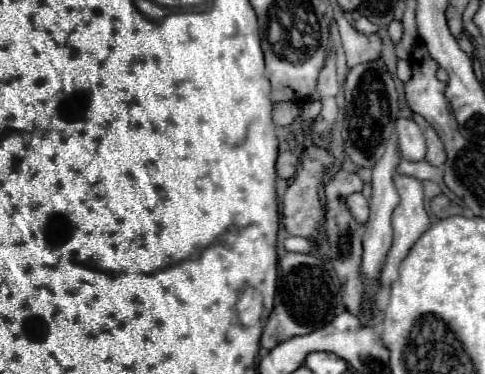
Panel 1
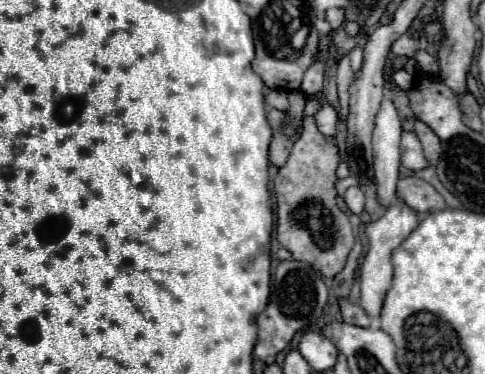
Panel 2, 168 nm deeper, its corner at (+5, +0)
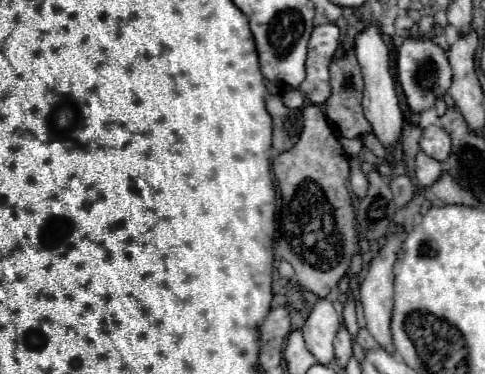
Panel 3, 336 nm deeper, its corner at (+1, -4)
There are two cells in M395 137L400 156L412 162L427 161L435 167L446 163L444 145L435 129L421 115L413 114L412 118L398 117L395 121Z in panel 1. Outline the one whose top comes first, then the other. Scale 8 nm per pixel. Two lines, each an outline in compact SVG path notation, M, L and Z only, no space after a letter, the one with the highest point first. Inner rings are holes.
M413 114L412 118L421 128L426 142L426 157L424 157L424 160L432 166L443 167L446 163L446 152L437 132L421 115Z
M398 117L395 121L395 137L400 156L412 162L423 161L426 157L426 142L421 128L413 118Z

